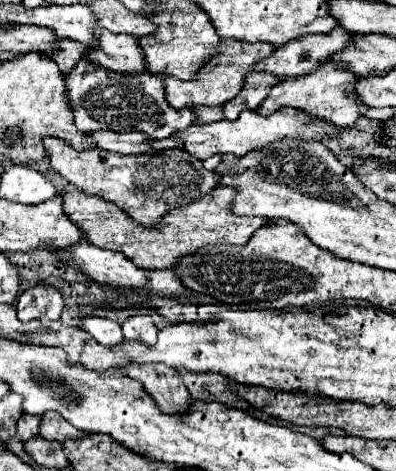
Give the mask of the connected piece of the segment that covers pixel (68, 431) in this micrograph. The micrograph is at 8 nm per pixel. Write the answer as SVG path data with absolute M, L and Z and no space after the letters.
M46 413L42 417L42 429L48 429L48 433L44 433L44 439L50 441L64 441L68 437L82 437L82 431L76 431L76 427L72 427L70 423L64 423L64 419L56 413Z

